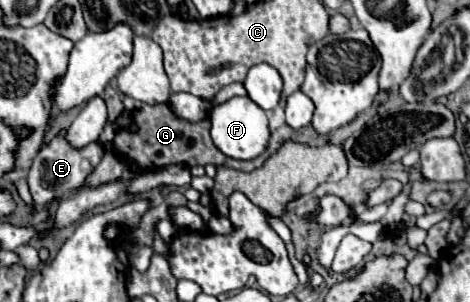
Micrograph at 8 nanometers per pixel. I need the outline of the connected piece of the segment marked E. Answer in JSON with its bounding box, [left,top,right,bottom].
[29,133,103,205]

